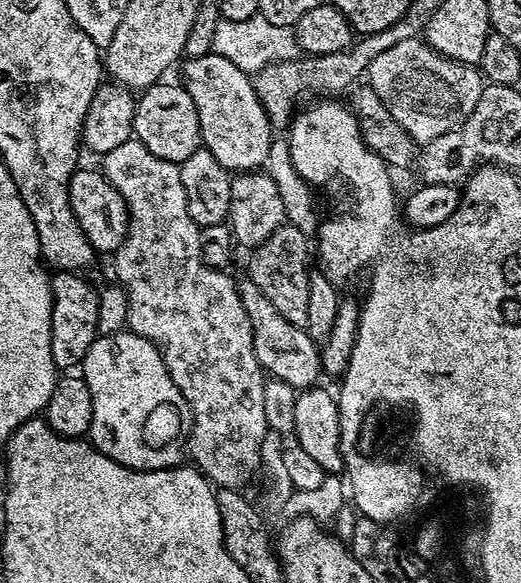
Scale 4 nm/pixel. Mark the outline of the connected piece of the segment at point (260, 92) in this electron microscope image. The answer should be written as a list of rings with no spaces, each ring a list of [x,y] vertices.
[[[351,46],[347,50],[340,51],[336,54],[317,55],[317,56],[306,55],[306,56],[302,56],[300,58],[296,58],[294,60],[271,61],[271,62],[268,62],[268,64],[264,65],[264,67],[262,67],[260,69],[260,71],[258,71],[257,73],[254,74],[253,79],[252,79],[253,88],[256,90],[256,96],[261,100],[261,104],[264,106],[264,110],[268,115],[270,124],[272,124],[272,126],[274,126],[276,129],[281,130],[281,129],[284,129],[285,127],[288,127],[290,122],[292,121],[292,118],[293,118],[294,114],[296,113],[296,110],[298,107],[298,105],[296,106],[296,104],[299,100],[299,97],[301,97],[303,94],[319,94],[321,92],[325,92],[325,93],[319,94],[319,95],[322,95],[322,94],[337,94],[337,93],[333,93],[333,92],[341,92],[345,89],[346,89],[346,91],[348,91],[357,82],[355,80],[360,75],[362,77],[368,71],[371,62],[373,62],[375,60],[375,58],[376,58],[376,56],[369,56],[369,54],[355,54],[355,47]]]

